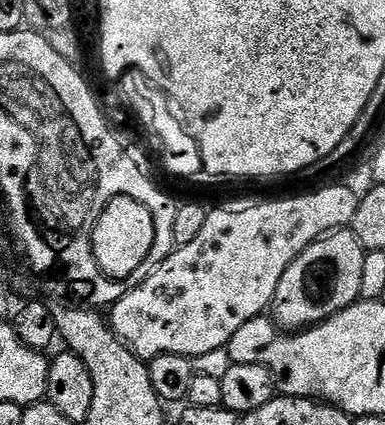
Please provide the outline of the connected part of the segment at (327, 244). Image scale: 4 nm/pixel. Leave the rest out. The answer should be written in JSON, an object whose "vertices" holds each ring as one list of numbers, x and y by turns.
{"vertices":[[342,229,326,235,324,239,316,239,283,273,283,281,279,281,279,289,271,304,271,315,285,326,285,329,308,329,316,327,325,319,338,315,343,309,352,307,361,299,363,285,363,261,367,252,352,230]]}

